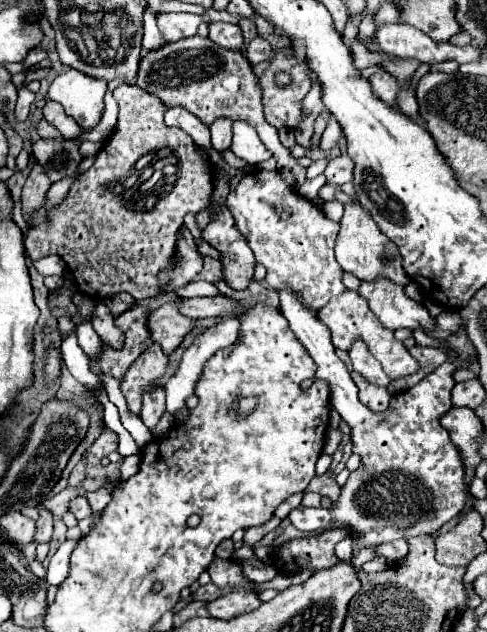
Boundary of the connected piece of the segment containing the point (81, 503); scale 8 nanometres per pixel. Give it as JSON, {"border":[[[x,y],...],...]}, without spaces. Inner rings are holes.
{"border":[[[74,498],[68,504],[68,512],[72,512],[78,520],[84,520],[90,516],[90,504],[86,498]]]}

